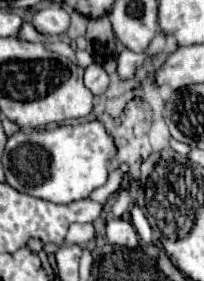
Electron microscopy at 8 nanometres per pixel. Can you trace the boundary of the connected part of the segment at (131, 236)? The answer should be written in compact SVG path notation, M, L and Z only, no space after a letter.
M109 219L107 221L107 241L113 245L123 245L123 247L137 247L139 245L139 235L135 227L127 219Z

